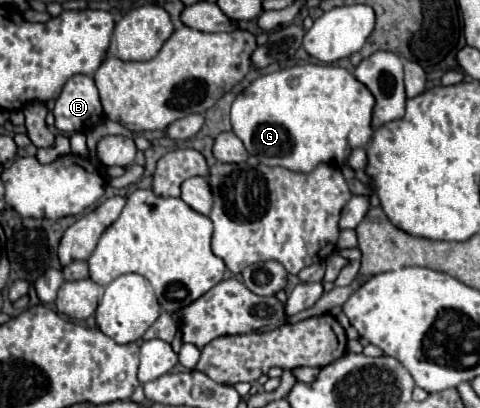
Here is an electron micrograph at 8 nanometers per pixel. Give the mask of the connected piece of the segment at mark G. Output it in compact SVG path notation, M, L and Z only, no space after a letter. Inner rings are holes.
M304 64L304 66L294 66L294 68L286 68L286 70L278 70L272 74L264 74L258 76L242 94L236 96L236 100L232 102L232 112L230 112L230 120L232 120L232 130L234 134L244 142L248 154L256 156L262 164L266 166L282 166L294 172L312 172L320 162L328 162L328 164L342 164L350 152L354 148L366 146L366 142L372 138L372 108L374 108L374 96L368 92L368 88L364 84L360 84L348 70L340 68L340 66L330 66L330 64Z

